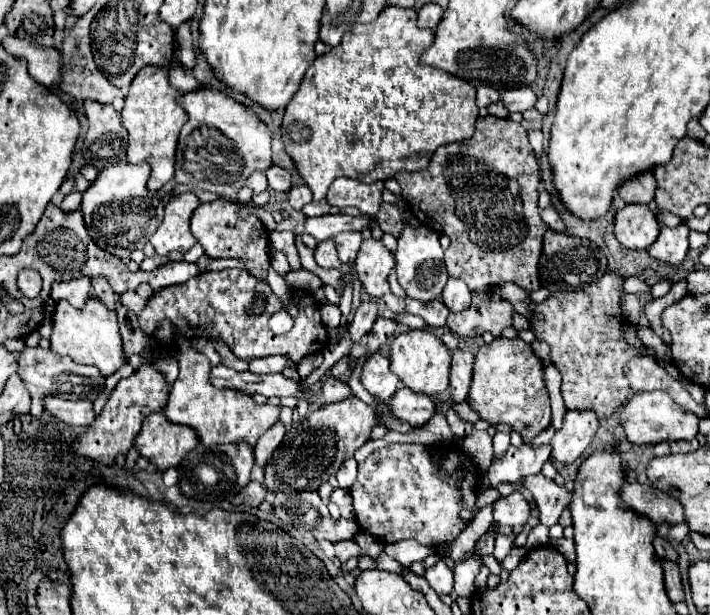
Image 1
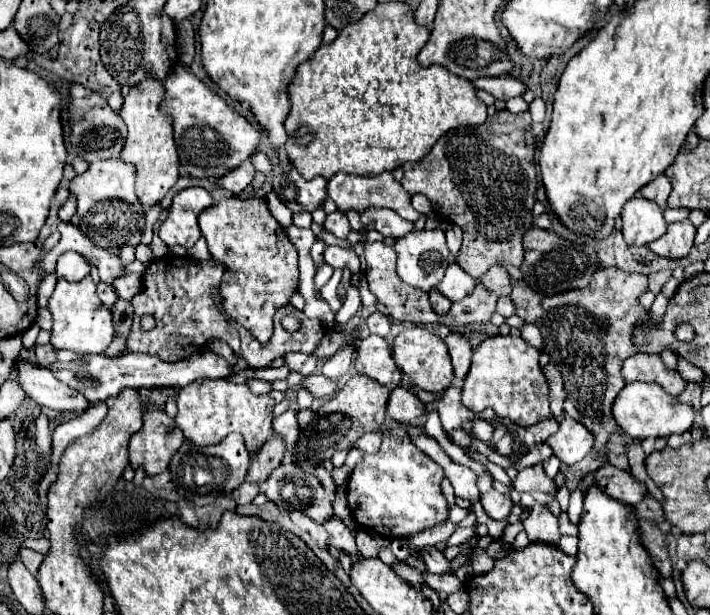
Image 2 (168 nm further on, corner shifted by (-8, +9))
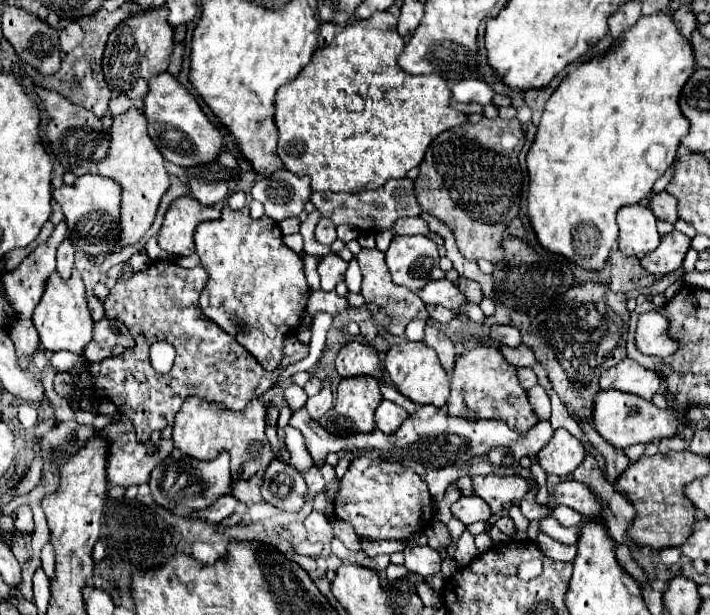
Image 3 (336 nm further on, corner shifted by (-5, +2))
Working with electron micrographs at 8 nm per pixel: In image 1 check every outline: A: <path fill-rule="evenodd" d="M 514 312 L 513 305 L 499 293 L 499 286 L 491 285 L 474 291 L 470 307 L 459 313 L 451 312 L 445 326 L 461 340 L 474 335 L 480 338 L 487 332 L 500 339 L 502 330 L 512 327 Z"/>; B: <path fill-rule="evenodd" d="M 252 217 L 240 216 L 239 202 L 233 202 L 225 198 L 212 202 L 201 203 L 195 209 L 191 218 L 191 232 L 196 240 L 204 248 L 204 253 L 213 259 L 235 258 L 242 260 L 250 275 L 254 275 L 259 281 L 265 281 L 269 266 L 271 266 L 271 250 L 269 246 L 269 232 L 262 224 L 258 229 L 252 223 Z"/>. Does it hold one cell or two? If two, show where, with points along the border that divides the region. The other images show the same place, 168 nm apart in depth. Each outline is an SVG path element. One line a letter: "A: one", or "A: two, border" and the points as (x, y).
A: one
B: one

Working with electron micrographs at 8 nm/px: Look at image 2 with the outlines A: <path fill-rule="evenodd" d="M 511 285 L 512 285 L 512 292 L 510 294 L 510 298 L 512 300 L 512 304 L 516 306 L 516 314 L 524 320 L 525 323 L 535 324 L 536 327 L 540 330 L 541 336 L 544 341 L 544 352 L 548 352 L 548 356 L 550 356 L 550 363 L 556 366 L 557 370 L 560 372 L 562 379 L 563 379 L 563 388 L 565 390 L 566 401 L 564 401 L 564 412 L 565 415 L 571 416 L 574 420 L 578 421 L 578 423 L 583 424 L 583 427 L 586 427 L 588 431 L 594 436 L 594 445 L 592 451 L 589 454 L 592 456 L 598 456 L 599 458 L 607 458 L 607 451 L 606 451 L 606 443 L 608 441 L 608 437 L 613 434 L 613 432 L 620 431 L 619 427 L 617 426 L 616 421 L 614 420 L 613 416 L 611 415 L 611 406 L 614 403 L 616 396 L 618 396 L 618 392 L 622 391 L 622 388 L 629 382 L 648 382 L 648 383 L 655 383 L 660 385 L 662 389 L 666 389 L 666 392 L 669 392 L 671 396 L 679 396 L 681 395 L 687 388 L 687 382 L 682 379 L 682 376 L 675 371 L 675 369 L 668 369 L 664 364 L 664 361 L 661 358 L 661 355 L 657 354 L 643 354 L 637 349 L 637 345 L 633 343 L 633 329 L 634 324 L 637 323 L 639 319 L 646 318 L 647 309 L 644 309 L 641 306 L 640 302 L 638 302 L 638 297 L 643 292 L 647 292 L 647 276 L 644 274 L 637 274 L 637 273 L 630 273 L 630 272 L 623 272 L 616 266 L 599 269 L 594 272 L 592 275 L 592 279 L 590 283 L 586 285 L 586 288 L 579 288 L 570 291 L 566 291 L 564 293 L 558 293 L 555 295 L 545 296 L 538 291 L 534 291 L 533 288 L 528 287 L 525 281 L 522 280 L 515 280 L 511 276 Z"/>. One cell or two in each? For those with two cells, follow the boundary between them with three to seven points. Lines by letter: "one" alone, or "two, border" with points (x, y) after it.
A: two, border (639, 351), (630, 355), (621, 364), (620, 373), (626, 383)

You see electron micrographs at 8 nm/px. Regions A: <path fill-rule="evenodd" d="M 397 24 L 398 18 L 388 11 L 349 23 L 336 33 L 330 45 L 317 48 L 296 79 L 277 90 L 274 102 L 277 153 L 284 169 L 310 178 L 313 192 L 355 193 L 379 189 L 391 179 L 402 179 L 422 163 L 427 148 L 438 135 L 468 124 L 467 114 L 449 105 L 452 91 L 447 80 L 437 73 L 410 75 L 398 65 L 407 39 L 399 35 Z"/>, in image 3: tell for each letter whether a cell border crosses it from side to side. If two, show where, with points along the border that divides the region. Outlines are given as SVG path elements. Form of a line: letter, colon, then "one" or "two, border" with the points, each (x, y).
A: one

